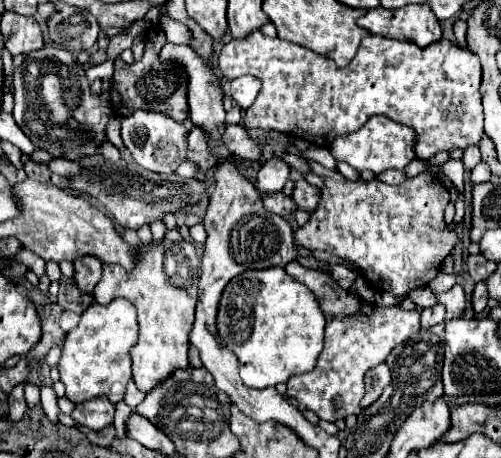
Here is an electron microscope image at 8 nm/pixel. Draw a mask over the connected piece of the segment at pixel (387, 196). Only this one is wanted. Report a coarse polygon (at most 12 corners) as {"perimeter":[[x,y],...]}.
{"perimeter":[[316,161],[298,247],[350,259],[396,297],[456,247],[450,193],[422,171],[350,181]]}

